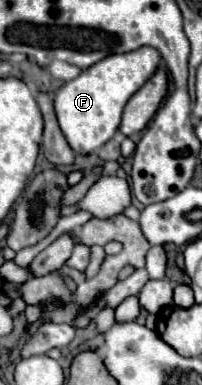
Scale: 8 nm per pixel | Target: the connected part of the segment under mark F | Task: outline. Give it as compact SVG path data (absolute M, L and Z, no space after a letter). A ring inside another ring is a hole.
M151 46L127 54L111 54L91 68L83 70L75 80L63 84L55 92L55 114L69 146L77 154L91 154L109 142L121 124L121 112L127 100L153 76L161 64L161 54Z

